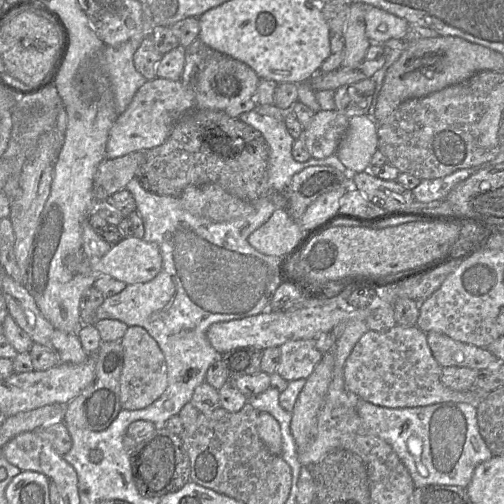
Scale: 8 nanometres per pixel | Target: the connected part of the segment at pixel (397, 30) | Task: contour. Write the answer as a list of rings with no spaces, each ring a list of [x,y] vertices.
[[[367,6],[365,22],[371,45],[381,45],[389,39],[401,37],[408,29],[405,19],[373,6]]]

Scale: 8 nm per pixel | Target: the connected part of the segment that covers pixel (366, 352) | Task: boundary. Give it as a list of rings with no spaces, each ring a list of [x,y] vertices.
[[[395,325],[388,331],[367,331],[353,347],[344,366],[347,391],[375,405],[387,408],[410,408],[443,402],[474,406],[490,392],[479,389],[456,391],[441,381],[442,366],[434,358],[426,333],[416,326]]]

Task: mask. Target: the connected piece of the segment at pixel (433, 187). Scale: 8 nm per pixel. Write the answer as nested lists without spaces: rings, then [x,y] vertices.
[[[473,166],[442,178],[421,180],[420,184],[412,190],[414,199],[425,203],[445,199],[454,186],[479,170],[480,167]]]

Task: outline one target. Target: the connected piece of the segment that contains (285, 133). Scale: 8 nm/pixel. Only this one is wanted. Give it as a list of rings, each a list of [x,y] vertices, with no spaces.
[[[256,110],[242,113],[239,119],[261,132],[266,139],[270,149],[268,184],[276,192],[284,195],[292,177],[310,166],[330,166],[348,173],[336,154],[322,159],[310,158],[306,162],[294,160],[292,147],[295,139],[290,135],[284,120],[262,116]]]

